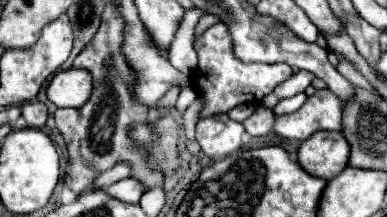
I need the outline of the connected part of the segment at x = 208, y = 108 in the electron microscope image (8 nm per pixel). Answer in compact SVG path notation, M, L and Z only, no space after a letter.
M214 24L202 36L196 36L194 50L198 54L198 68L196 68L198 82L194 82L194 88L198 90L198 98L202 102L198 120L230 112L234 106L246 102L258 104L266 94L270 94L278 84L282 84L294 74L292 68L286 64L242 64L242 60L234 56L232 36L226 30L226 24Z

